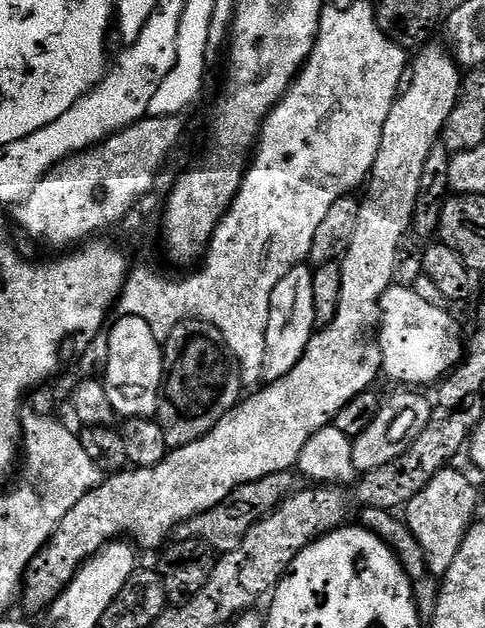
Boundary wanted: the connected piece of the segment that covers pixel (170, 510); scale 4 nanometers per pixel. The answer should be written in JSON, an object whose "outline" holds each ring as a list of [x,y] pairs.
{"outline":[[[431,41],[415,54],[419,54],[415,59],[413,56],[408,67],[408,78],[399,90],[398,98],[394,100],[388,113],[388,121],[384,121],[378,156],[364,187],[366,196],[361,196],[360,199],[360,221],[352,236],[352,245],[348,245],[346,254],[340,260],[342,284],[340,309],[336,309],[336,317],[332,317],[327,327],[321,328],[310,338],[308,349],[304,349],[304,357],[300,357],[300,361],[288,374],[277,379],[275,383],[266,383],[263,391],[258,391],[255,395],[247,394],[238,406],[220,417],[220,421],[207,435],[183,447],[173,448],[166,459],[160,461],[160,465],[123,469],[111,474],[107,483],[99,482],[81,497],[51,533],[50,540],[36,552],[26,566],[24,582],[20,587],[21,602],[24,601],[32,610],[41,612],[49,608],[54,598],[73,581],[74,574],[106,544],[115,542],[119,537],[132,535],[135,539],[133,542],[139,548],[161,548],[171,538],[174,528],[220,505],[238,487],[268,477],[272,473],[297,468],[304,445],[308,445],[308,441],[312,441],[312,437],[320,433],[320,429],[331,426],[336,413],[340,413],[340,409],[344,409],[344,405],[348,405],[352,397],[375,386],[374,378],[379,378],[382,370],[382,354],[378,345],[382,298],[392,286],[396,253],[404,244],[406,231],[408,235],[414,222],[414,206],[420,189],[420,173],[423,172],[424,161],[428,158],[432,145],[440,139],[448,113],[452,113],[458,93],[462,90],[463,72],[454,62],[453,54],[443,44],[442,47],[437,41]]]}

